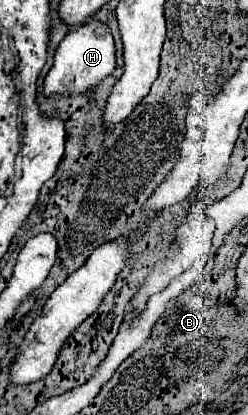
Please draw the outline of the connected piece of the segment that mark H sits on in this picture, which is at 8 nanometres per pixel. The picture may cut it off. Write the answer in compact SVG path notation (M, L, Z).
M90 20L82 28L68 32L64 40L58 44L52 68L44 78L44 96L52 98L84 94L96 88L106 76L110 76L112 70L114 70L114 38L110 34L110 28L104 22Z

